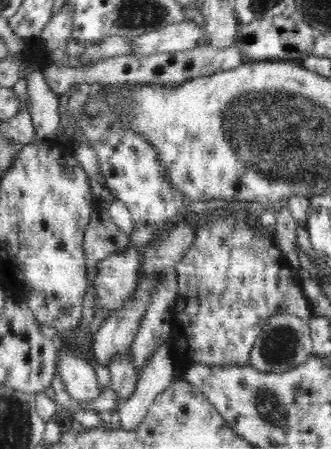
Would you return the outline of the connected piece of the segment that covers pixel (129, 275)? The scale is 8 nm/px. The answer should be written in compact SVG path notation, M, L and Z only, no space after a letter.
M132 244L132 247L128 247L128 249L120 251L120 253L110 254L105 260L102 260L97 265L98 273L96 279L94 279L92 283L92 285L94 285L94 297L96 297L96 309L94 309L94 313L98 308L103 307L107 310L105 318L107 319L110 314L113 314L116 310L119 310L128 297L133 294L139 280L138 269L140 269L141 256L141 249L138 249Z

